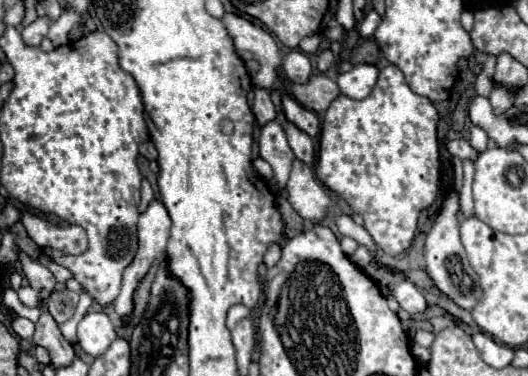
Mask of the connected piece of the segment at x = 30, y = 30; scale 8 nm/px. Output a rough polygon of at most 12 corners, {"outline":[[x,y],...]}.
{"outline":[[37,18],[21,38],[27,46],[39,46],[47,36],[49,18]]}

